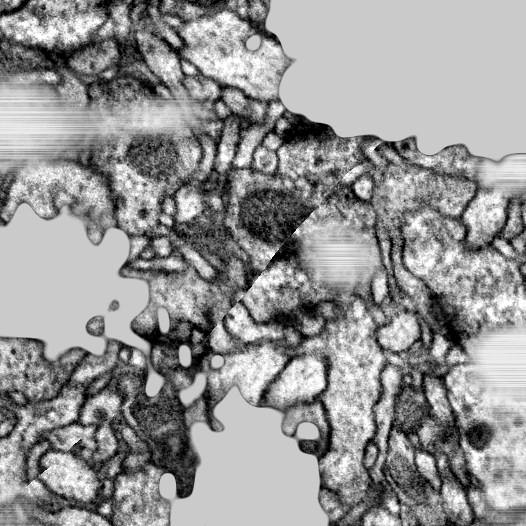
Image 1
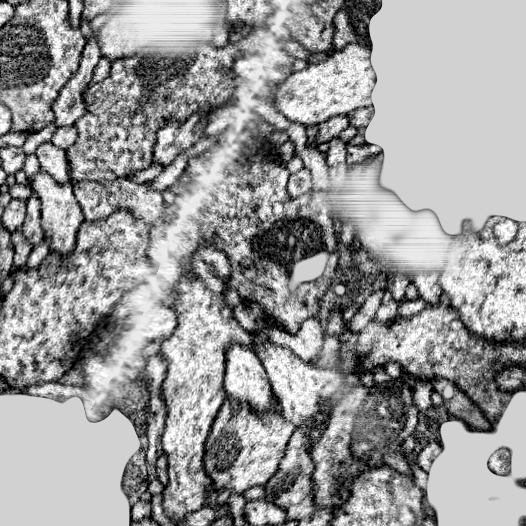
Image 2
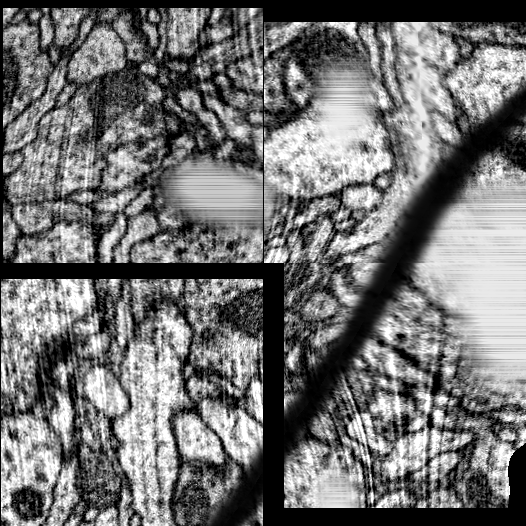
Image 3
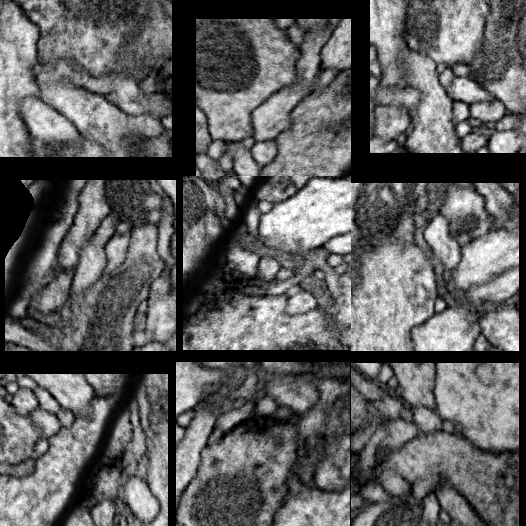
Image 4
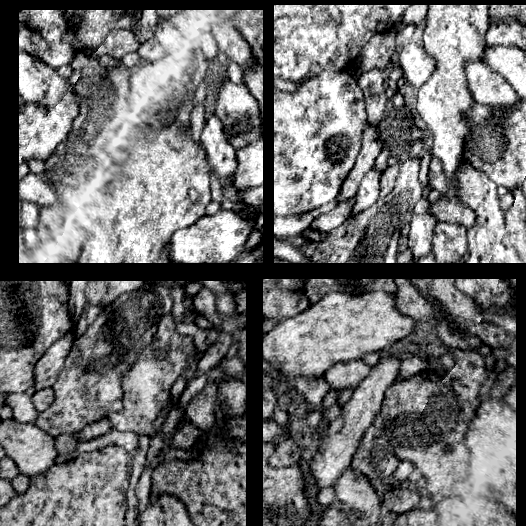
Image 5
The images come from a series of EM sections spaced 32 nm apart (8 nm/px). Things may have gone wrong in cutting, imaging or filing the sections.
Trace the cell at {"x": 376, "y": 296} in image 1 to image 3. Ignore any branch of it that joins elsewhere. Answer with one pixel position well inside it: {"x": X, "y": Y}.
{"x": 125, "y": 319}

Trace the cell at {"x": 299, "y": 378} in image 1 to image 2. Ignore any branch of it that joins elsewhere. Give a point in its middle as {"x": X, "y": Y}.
{"x": 244, "y": 375}

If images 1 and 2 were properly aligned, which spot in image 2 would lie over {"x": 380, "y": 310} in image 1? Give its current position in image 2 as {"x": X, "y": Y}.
{"x": 172, "y": 293}

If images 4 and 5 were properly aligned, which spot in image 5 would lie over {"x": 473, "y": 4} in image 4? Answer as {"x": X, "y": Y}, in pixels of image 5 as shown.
{"x": 65, "y": 110}

